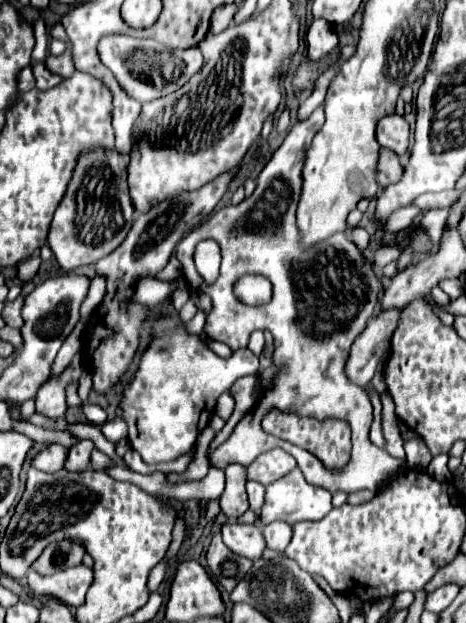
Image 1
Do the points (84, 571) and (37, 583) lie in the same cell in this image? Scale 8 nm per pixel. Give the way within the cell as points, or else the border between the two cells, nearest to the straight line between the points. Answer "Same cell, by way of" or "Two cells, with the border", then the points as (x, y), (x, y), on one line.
Same cell, by way of (61, 583)

